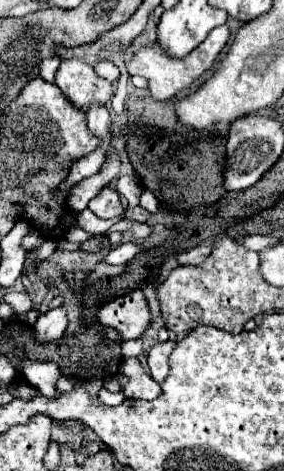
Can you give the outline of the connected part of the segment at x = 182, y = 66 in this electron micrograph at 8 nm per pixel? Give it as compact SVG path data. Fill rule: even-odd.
M227 25L215 27L215 29L205 37L205 41L203 41L201 45L197 45L189 55L185 55L185 57L181 57L181 59L167 55L167 53L163 51L163 47L155 41L155 43L149 43L149 45L141 47L139 51L135 51L135 55L133 55L131 61L127 63L127 71L129 71L129 75L141 75L141 77L147 79L147 89L149 89L149 93L151 93L153 99L157 99L157 101L167 101L167 99L171 99L175 93L179 93L179 91L191 87L193 83L199 81L199 77L205 77L205 75L211 71L211 67L213 67L217 55L219 55L221 49L225 47L227 39L229 39L229 29L227 29Z

